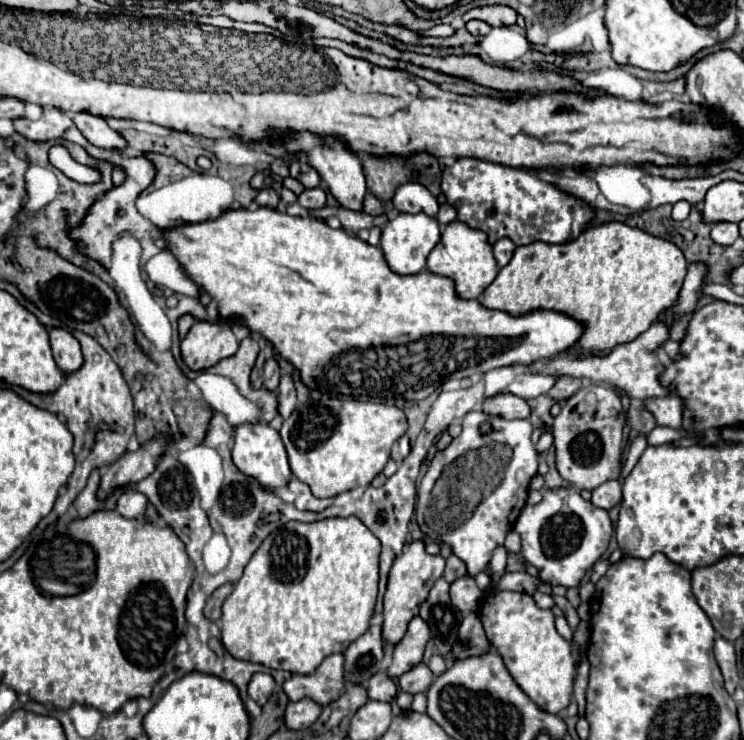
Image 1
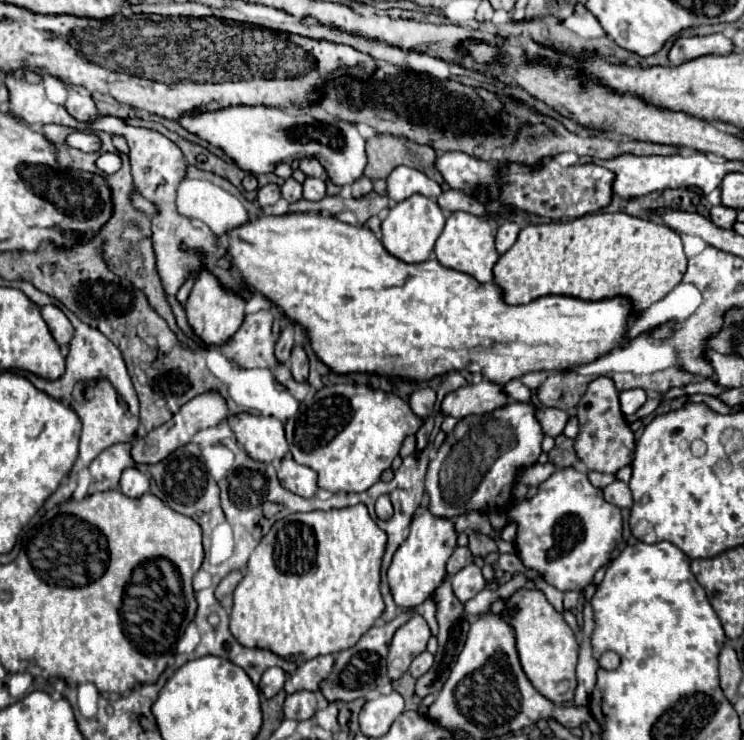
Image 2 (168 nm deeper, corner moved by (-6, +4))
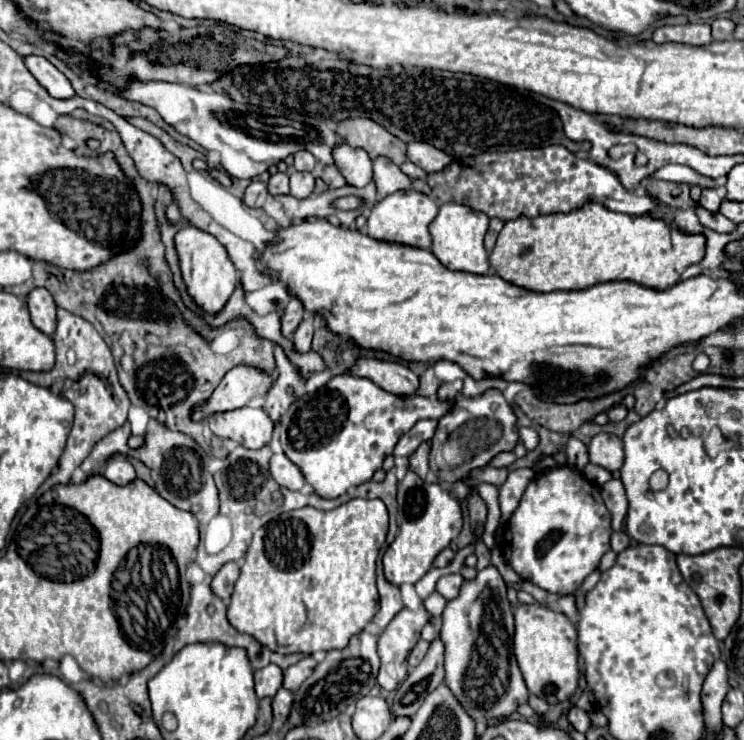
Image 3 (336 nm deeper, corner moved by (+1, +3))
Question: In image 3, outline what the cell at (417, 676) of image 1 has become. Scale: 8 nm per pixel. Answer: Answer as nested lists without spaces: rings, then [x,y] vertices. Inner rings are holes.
[[[418,640],[418,644],[414,646],[414,650],[410,652],[410,656],[408,656],[408,664],[414,668],[414,666],[418,666],[420,662],[422,662],[422,658],[426,656],[426,652],[428,652],[428,648],[430,648],[430,642],[426,642],[426,640]]]

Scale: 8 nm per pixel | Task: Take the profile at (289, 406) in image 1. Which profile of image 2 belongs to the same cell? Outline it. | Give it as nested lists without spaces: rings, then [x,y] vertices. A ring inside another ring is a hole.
[[[295,347],[293,349],[291,359],[289,359],[289,369],[291,369],[295,381],[299,381],[299,383],[305,383],[307,381],[307,375],[309,375],[309,359],[307,359],[307,353],[301,347]]]

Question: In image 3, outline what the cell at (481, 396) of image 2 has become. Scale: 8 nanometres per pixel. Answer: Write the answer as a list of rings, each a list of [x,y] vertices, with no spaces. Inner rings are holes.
[[[350,374],[334,376],[320,390],[306,394],[302,404],[280,422],[280,442],[284,454],[300,468],[306,482],[322,498],[338,498],[350,486],[368,482],[398,438],[422,418],[442,418],[452,402],[424,396],[394,396],[368,378]]]

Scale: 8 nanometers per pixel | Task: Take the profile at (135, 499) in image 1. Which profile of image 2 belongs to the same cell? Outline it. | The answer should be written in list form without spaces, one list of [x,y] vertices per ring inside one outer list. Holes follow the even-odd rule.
[[[125,469],[119,481],[119,491],[127,497],[141,497],[145,493],[149,493],[149,477],[145,473],[141,473],[139,469]]]

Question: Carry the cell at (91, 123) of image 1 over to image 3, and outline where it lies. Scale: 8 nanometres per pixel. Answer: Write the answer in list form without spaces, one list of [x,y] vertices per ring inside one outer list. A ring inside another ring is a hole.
[[[26,56],[24,58],[26,68],[32,72],[32,76],[48,90],[48,94],[52,94],[54,98],[72,98],[74,88],[68,82],[68,78],[52,64],[48,62],[44,56]]]

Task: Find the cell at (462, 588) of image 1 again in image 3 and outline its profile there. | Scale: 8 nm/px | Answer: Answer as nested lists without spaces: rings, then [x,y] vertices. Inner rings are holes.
[[[460,574],[442,576],[442,578],[436,582],[436,592],[442,594],[446,600],[452,600],[452,598],[456,598],[456,594],[460,592],[460,582],[464,582],[464,578],[462,578]]]

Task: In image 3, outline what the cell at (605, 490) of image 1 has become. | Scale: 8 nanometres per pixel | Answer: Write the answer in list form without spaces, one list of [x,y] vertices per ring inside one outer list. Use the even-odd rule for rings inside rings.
[[[610,480],[602,486],[602,498],[604,504],[608,508],[608,512],[612,514],[612,526],[614,530],[622,528],[622,522],[626,518],[628,512],[628,500],[626,500],[626,492],[622,486],[622,480]]]

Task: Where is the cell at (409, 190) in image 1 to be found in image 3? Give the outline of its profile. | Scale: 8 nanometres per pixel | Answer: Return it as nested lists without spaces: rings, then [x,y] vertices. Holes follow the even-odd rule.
[[[384,156],[374,158],[372,168],[374,168],[374,182],[376,182],[378,194],[382,198],[392,192],[398,192],[398,190],[408,190],[412,184],[412,180],[392,160],[388,160]]]

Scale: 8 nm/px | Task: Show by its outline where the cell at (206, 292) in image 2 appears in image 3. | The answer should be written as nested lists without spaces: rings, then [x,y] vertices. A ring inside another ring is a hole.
[[[186,226],[176,234],[176,250],[180,256],[182,276],[188,288],[188,294],[206,310],[206,312],[220,312],[224,308],[224,302],[232,296],[232,290],[236,288],[236,282],[240,280],[240,274],[236,266],[232,264],[226,248],[210,234],[196,226]]]

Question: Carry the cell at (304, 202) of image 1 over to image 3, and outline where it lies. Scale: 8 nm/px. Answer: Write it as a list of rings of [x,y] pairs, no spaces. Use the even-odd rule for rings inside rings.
[[[292,172],[290,174],[290,196],[308,198],[314,190],[314,176],[310,172]]]

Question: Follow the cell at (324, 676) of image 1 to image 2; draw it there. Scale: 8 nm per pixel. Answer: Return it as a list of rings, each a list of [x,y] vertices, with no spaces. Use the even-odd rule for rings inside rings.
[[[319,655],[307,663],[303,663],[301,667],[297,667],[297,671],[287,677],[285,681],[285,691],[287,693],[297,693],[297,691],[317,691],[321,681],[325,681],[335,665],[335,657],[333,655]]]

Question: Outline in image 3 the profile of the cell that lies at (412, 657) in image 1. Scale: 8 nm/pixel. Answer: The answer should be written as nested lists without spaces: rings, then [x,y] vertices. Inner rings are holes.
[[[424,606],[416,610],[402,608],[396,618],[384,628],[378,638],[378,654],[380,654],[380,672],[378,684],[384,690],[396,690],[396,686],[408,674],[408,654],[420,640],[420,630],[430,620]]]

